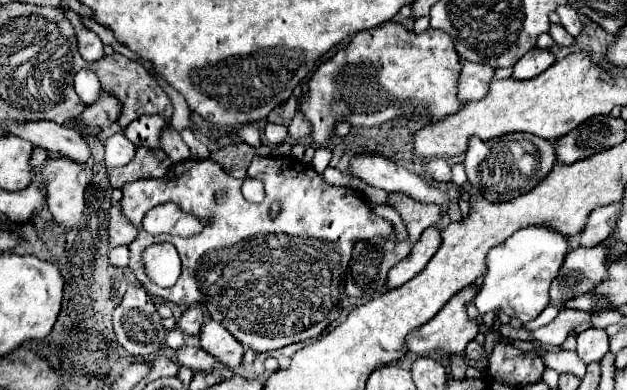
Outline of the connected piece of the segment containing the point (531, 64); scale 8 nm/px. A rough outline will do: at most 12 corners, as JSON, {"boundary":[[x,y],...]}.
{"boundary":[[527,51],[513,79],[531,79],[555,63],[553,51]]}

